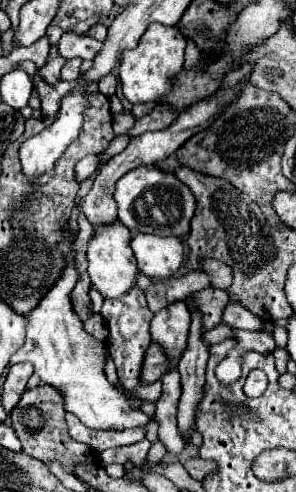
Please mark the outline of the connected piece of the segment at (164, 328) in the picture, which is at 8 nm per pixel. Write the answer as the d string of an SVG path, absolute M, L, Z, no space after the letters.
M174 301L154 315L150 333L154 341L164 345L170 357L180 359L180 353L186 347L188 329L190 329L188 305L186 301Z

